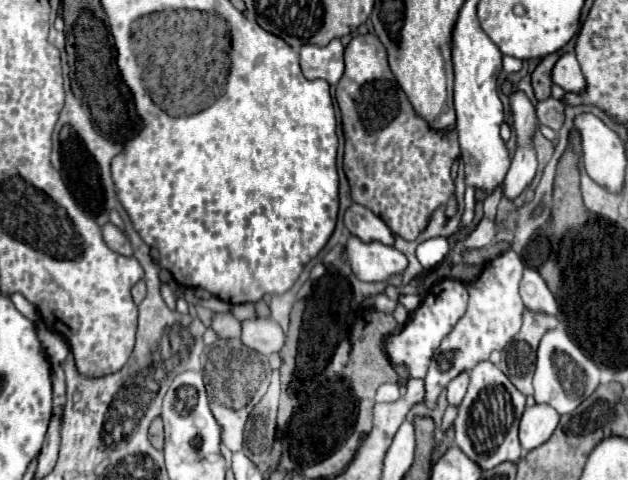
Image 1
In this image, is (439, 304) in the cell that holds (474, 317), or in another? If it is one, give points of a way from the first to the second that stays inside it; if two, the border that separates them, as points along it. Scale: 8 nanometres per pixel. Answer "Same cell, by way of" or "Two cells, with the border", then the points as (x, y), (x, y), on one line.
Two cells, with the border (423, 380), (427, 375), (435, 350), (443, 341), (443, 338), (451, 332), (455, 324), (463, 317), (468, 305)

